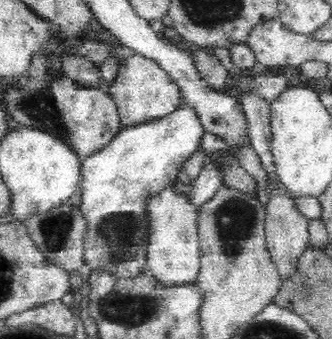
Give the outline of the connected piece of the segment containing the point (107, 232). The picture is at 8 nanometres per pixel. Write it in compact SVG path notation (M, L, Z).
M180 97L173 110L161 116L156 116L154 119L134 124L128 128L121 128L100 151L82 159L81 208L88 218L83 260L90 267L104 266L106 269L110 268L118 276L136 275L138 271L145 269L145 259L143 258L145 221L143 221L143 215L141 215L143 212L141 211L143 197L148 192L178 182L179 169L194 151L201 148L200 140L206 132L204 122L198 114L198 108L190 100Z

